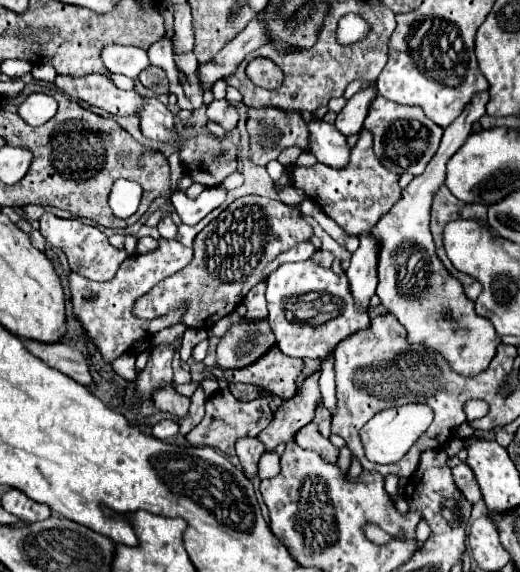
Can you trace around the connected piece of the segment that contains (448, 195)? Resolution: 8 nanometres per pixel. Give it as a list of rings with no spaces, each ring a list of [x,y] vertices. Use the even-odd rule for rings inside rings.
[[[440,186],[438,192],[434,194],[434,202],[432,202],[430,230],[434,236],[434,244],[436,244],[436,254],[442,260],[444,268],[450,268],[450,260],[442,246],[442,230],[448,222],[458,220],[458,218],[476,218],[478,222],[486,224],[486,206],[466,204],[462,200],[456,200],[456,196],[446,186]]]

